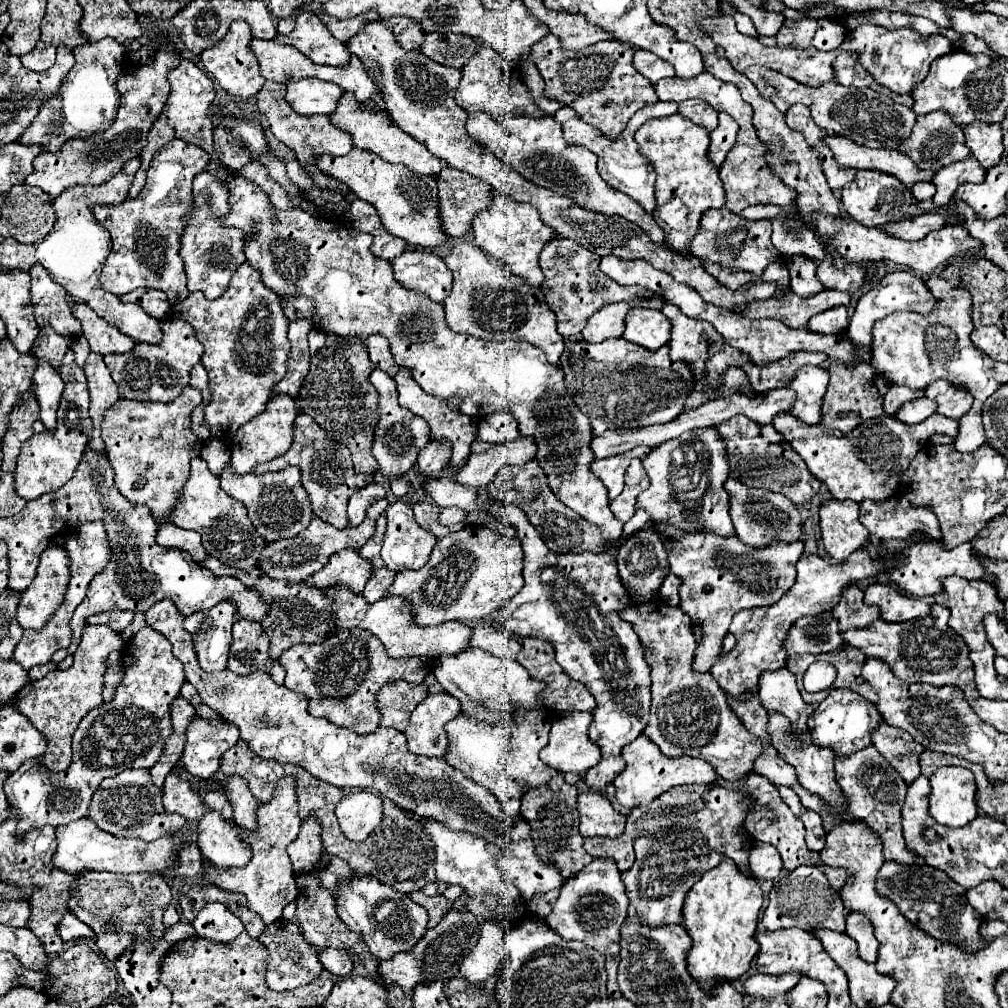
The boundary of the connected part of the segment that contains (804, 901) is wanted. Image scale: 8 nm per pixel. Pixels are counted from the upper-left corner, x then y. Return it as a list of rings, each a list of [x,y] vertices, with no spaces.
[[[806,865],[796,867],[794,871],[788,871],[786,875],[774,881],[774,887],[770,889],[770,903],[762,917],[762,925],[766,931],[800,927],[804,931],[830,929],[842,933],[844,921],[846,921],[846,913],[836,889],[828,883],[828,879],[818,867],[806,867]]]

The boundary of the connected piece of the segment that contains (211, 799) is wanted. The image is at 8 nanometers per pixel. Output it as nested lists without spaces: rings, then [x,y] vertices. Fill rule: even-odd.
[[[208,791],[208,793],[204,793],[204,803],[210,809],[220,811],[224,819],[232,819],[232,803],[228,803],[228,795],[224,795],[224,791]]]

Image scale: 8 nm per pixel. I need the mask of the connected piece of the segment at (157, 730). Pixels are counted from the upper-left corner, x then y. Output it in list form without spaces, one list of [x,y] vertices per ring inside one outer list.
[[[152,627],[142,629],[128,641],[122,651],[122,663],[124,679],[114,699],[96,707],[80,721],[72,737],[74,755],[66,775],[48,771],[40,767],[38,759],[30,759],[6,779],[6,799],[20,817],[18,835],[30,827],[58,827],[84,817],[102,779],[114,777],[124,769],[152,769],[160,759],[164,741],[172,735],[170,705],[180,695],[180,687],[186,681],[184,667],[172,655],[172,645]]]

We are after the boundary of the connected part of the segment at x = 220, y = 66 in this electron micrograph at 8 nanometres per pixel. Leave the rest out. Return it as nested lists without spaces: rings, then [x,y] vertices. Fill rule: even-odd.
[[[234,21],[230,25],[228,35],[216,47],[212,47],[200,55],[202,65],[220,83],[220,87],[238,97],[252,97],[264,85],[264,79],[260,77],[259,73],[259,64],[256,63],[256,55],[252,55],[252,49],[248,49],[248,43],[252,39],[254,39],[252,27],[244,21]]]

